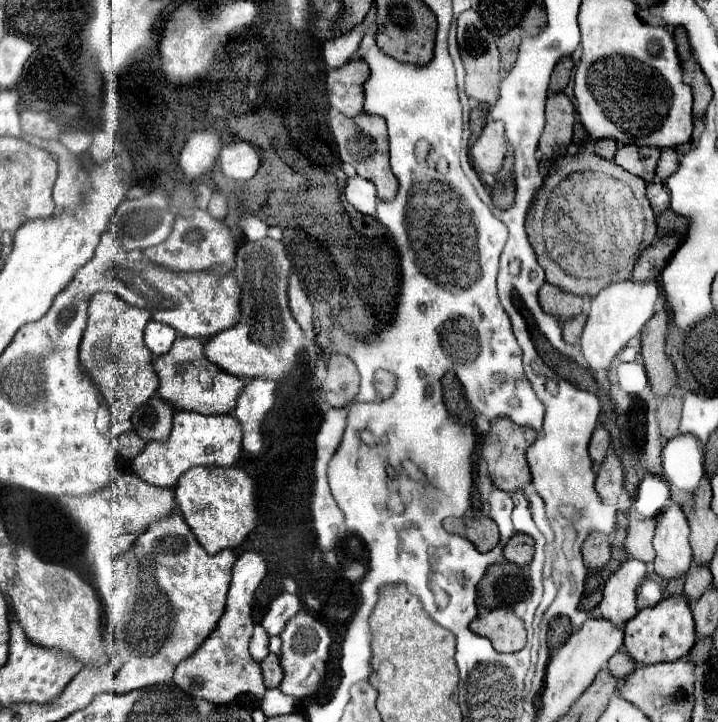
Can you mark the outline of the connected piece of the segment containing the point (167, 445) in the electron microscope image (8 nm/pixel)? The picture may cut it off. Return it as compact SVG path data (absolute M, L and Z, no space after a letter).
M175 411L169 439L147 443L147 447L133 459L131 467L143 481L155 487L173 489L179 477L191 467L231 467L241 453L241 439L243 433L239 433L239 421L235 421L235 415L231 413L199 415L195 411Z

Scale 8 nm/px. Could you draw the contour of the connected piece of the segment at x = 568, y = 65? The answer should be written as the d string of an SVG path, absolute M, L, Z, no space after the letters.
M571 57L563 59L563 61L555 67L555 71L553 71L553 75L551 75L551 85L549 85L549 89L551 89L553 93L561 93L561 91L567 87L569 77L571 77L571 69L573 69Z

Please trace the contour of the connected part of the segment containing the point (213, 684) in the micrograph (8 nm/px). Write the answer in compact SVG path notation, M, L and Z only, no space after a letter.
M243 553L235 565L233 565L233 579L231 587L227 593L227 607L223 617L219 619L215 631L205 639L205 643L181 665L177 665L173 681L175 685L199 699L211 701L215 705L219 703L231 703L237 695L251 693L255 697L263 697L265 685L263 685L263 675L259 669L259 663L255 663L247 651L249 639L253 633L253 619L251 619L251 603L253 595L263 581L267 573L265 561L259 553Z

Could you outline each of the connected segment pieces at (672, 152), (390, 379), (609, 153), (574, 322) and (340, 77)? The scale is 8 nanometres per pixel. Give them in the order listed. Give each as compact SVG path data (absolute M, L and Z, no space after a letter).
M663 149L659 163L657 163L657 177L661 181L667 181L667 177L671 177L671 173L675 173L675 169L679 169L677 149Z
M377 371L375 373L375 389L383 399L387 399L395 389L395 377L389 371Z
M601 139L601 141L595 141L593 143L593 153L599 155L599 157L613 159L615 157L615 151L617 151L617 143L611 141L611 139Z
M577 315L569 321L565 321L563 325L563 339L571 345L575 345L581 337L581 331L583 331L583 325L585 325L585 315Z
M349 61L327 75L329 103L345 117L355 117L363 111L363 81L369 75L369 67L361 61Z

